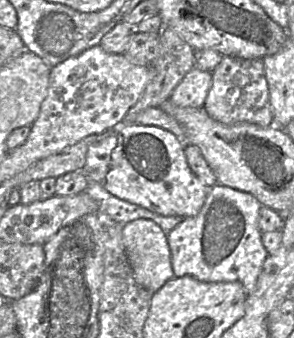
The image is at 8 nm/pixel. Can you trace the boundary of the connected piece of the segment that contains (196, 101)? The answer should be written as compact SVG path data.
M194 67L175 87L169 99L180 107L203 108L211 84L211 73Z

